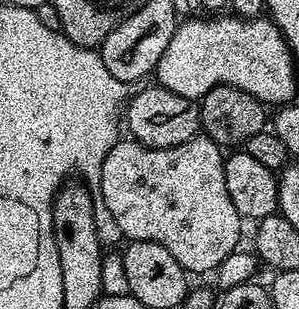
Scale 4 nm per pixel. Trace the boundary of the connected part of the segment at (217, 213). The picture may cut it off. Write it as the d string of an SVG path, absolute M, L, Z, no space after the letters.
M196 136L185 144L173 148L143 146L134 140L120 140L105 156L97 179L98 197L113 212L114 229L133 242L161 244L181 268L192 275L214 272L240 245L239 225L241 219L233 200L229 200L229 188L225 188L224 151L206 136Z

